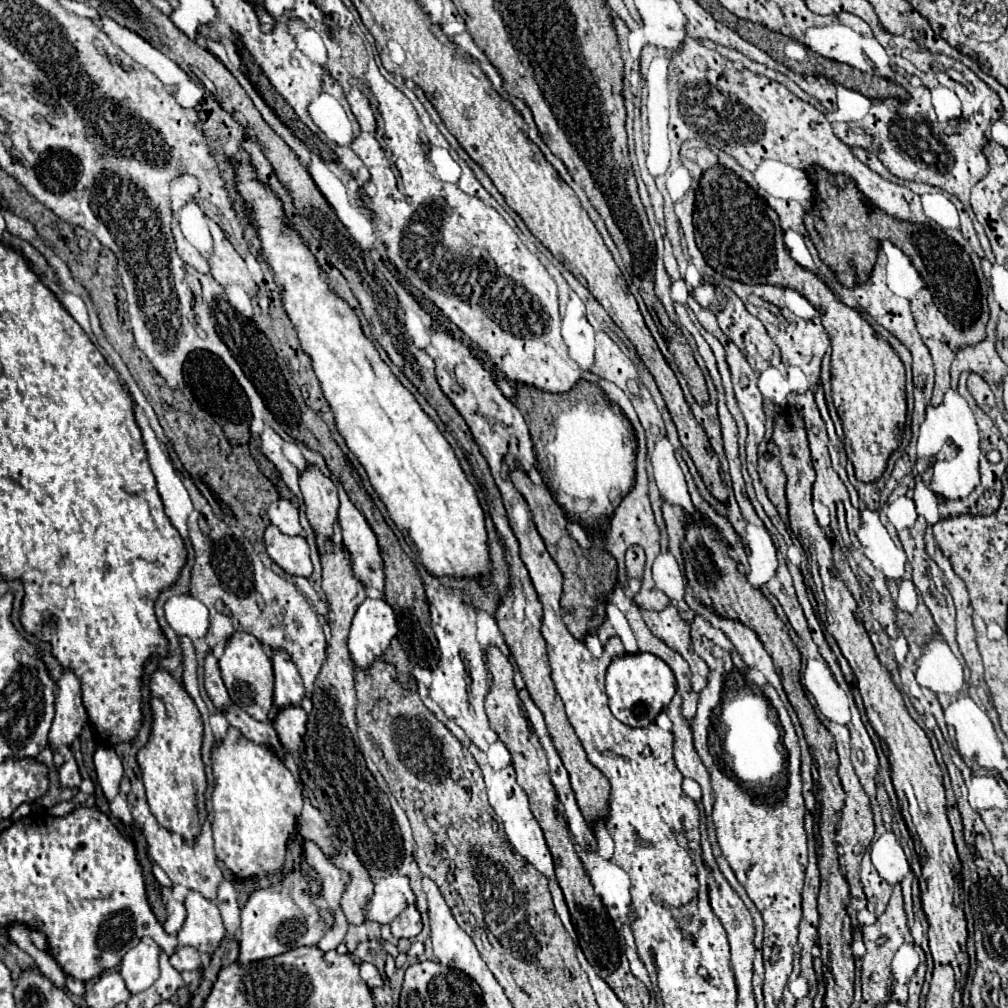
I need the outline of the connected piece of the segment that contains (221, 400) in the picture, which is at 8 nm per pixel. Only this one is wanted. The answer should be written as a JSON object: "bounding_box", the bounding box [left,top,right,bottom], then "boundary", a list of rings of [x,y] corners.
{"bounding_box":[184,352,252,446],"boundary":[[[192,352],[188,360],[184,362],[184,382],[190,388],[194,400],[220,424],[220,428],[224,430],[232,446],[248,444],[250,420],[252,420],[248,398],[244,390],[240,388],[240,384],[236,382],[234,374],[228,370],[228,366],[218,356],[210,352]]]}

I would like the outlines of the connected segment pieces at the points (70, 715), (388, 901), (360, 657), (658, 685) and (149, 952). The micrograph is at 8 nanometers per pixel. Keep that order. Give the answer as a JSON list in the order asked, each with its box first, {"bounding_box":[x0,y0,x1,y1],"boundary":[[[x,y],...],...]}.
[{"bounding_box":[50,668,88,750],"boundary":[[[64,668],[58,682],[56,716],[50,728],[50,746],[56,750],[60,744],[74,744],[86,720],[88,714],[80,696],[80,678],[70,668]]]},{"bounding_box":[366,874,416,924],"boundary":[[[390,874],[376,882],[374,886],[374,898],[366,906],[368,920],[374,920],[378,924],[390,924],[408,904],[416,900],[410,882],[406,876]]]},{"bounding_box":[348,598,398,672],"boundary":[[[366,598],[352,620],[348,638],[354,670],[368,672],[374,660],[380,658],[390,646],[396,632],[398,626],[394,610],[380,598]]]},{"bounding_box":[606,654,676,728],"boundary":[[[624,654],[622,658],[612,660],[612,664],[608,666],[606,692],[610,700],[610,710],[622,724],[644,728],[652,724],[656,716],[670,704],[676,692],[676,678],[668,664],[654,654]]]},{"bounding_box":[120,938,158,994],"boundary":[[[142,938],[140,944],[128,950],[122,958],[120,974],[132,994],[148,990],[158,980],[158,954],[158,944],[152,938]]]}]

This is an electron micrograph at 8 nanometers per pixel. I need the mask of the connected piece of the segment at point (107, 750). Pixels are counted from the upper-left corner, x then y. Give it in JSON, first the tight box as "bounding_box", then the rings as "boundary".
{"bounding_box":[94,746,122,800],"boundary":[[[100,746],[94,754],[94,766],[98,774],[98,782],[108,800],[114,800],[118,794],[118,784],[122,778],[122,762],[116,756],[112,746]]]}

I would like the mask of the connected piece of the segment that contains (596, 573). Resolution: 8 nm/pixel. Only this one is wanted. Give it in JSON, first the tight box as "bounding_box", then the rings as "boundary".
{"bounding_box":[510,468,618,640],"boundary":[[[516,468],[510,474],[516,490],[524,496],[524,500],[530,506],[532,520],[538,528],[538,534],[542,536],[550,556],[554,558],[556,566],[560,568],[564,576],[564,594],[562,594],[562,616],[576,640],[584,640],[590,632],[594,632],[602,622],[606,620],[606,604],[610,600],[610,594],[614,592],[614,586],[618,582],[618,566],[616,558],[606,552],[604,548],[582,548],[568,532],[566,532],[566,516],[564,510],[556,504],[554,496],[548,492],[546,486],[534,486],[530,476]]]}

